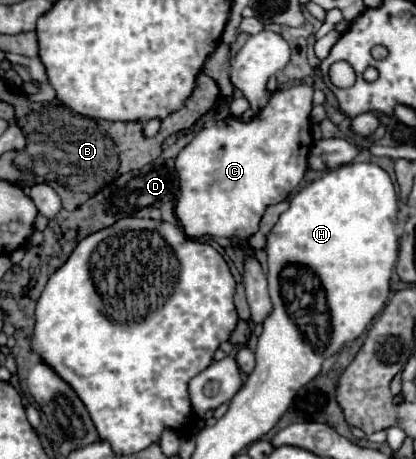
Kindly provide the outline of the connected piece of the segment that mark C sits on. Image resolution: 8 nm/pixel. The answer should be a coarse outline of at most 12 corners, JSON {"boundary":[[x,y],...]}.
{"boundary":[[313,87],[203,127],[175,161],[187,237],[247,239],[307,173]]}

